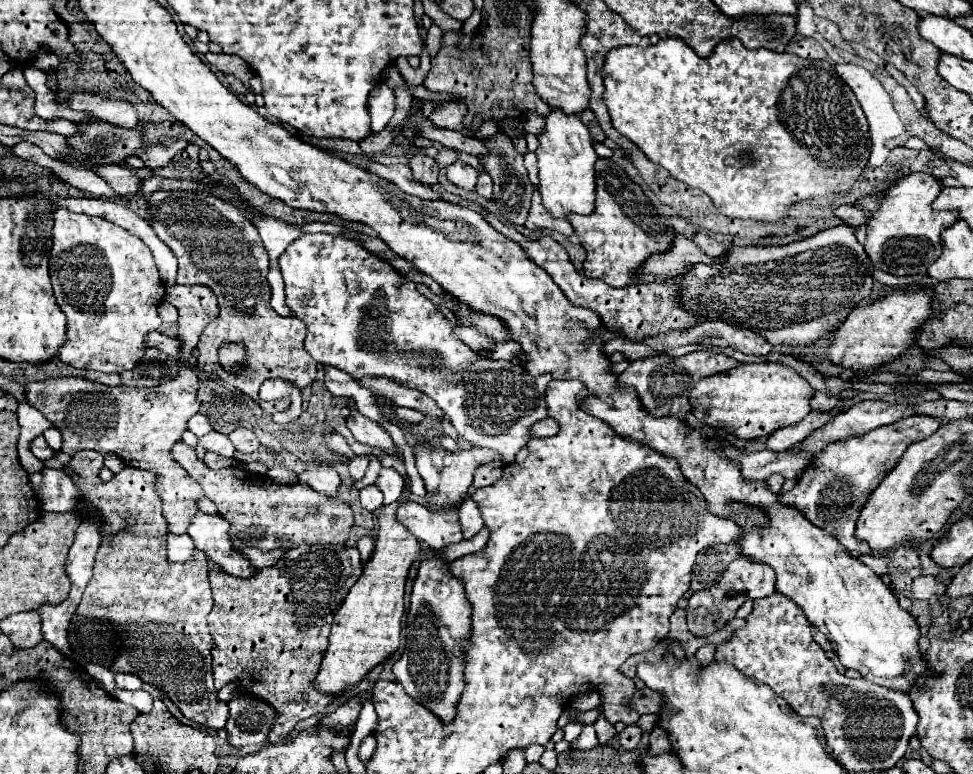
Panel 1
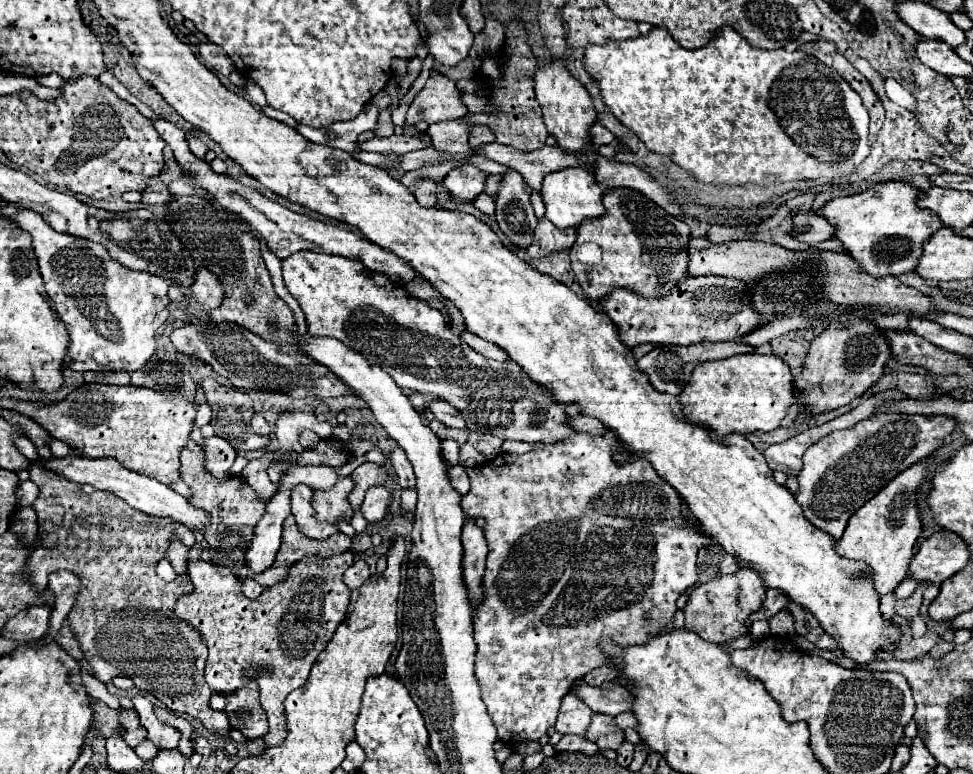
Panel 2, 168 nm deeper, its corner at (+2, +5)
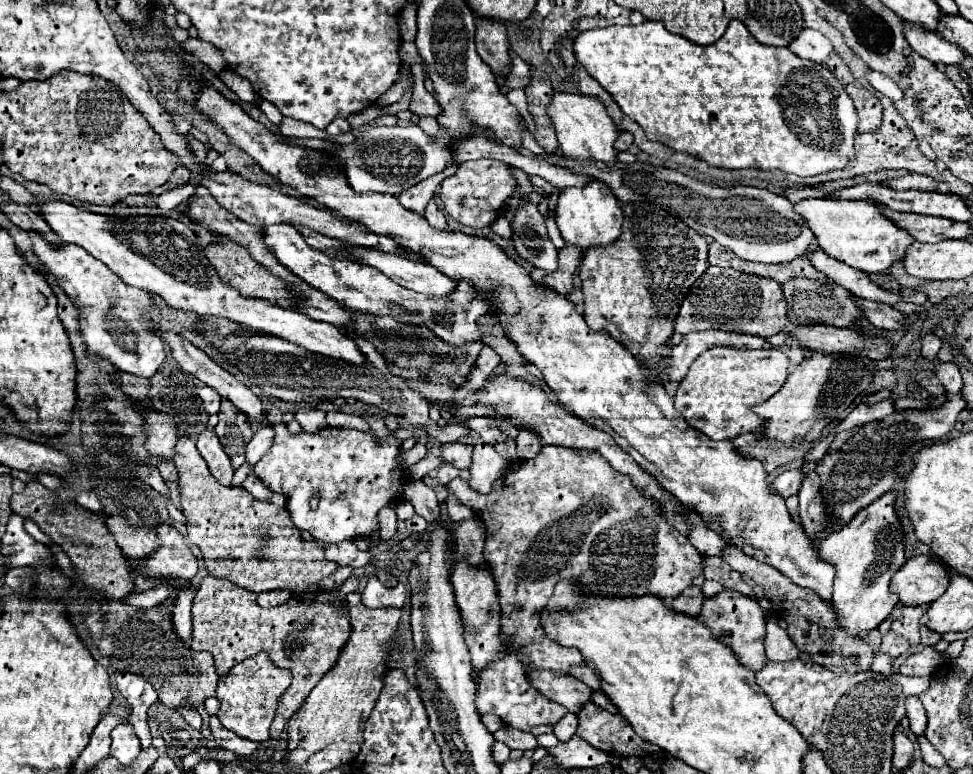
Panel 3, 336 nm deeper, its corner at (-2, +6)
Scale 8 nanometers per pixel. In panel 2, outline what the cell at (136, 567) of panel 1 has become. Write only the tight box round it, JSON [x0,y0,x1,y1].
[26,464,232,736]

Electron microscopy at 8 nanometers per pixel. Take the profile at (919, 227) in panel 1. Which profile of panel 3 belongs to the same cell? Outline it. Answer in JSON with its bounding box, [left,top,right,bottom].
[794,199,916,273]

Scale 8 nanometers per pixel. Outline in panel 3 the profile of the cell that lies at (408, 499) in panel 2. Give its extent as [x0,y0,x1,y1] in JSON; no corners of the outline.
[396,500,415,521]

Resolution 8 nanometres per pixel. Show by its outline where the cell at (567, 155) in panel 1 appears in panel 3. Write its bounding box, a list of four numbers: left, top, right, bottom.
[556,179,622,249]

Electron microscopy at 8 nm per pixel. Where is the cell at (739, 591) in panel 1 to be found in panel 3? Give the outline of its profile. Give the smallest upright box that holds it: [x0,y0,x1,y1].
[696,589,766,671]

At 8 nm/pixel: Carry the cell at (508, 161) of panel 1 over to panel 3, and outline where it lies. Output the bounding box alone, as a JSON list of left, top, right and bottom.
[512,201,558,271]

